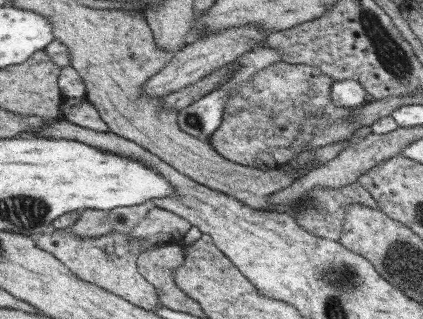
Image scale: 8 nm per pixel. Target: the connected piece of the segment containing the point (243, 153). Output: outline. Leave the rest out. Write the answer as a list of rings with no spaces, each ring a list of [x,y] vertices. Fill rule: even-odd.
[[[274,62],[224,96],[224,116],[220,128],[208,144],[222,158],[248,168],[284,168],[294,158],[306,156],[328,144],[348,142],[362,124],[352,116],[354,106],[336,106],[330,98],[332,78],[314,66]]]

